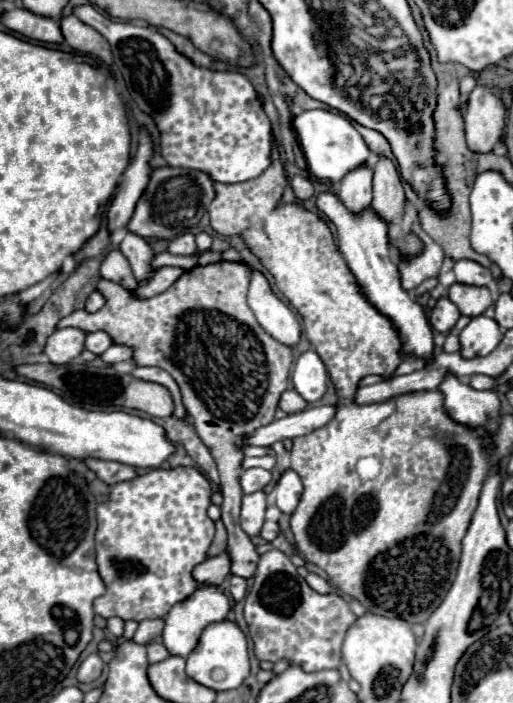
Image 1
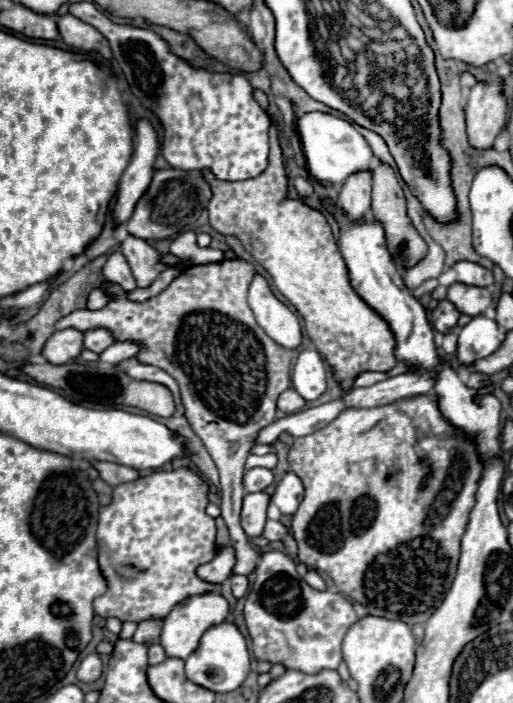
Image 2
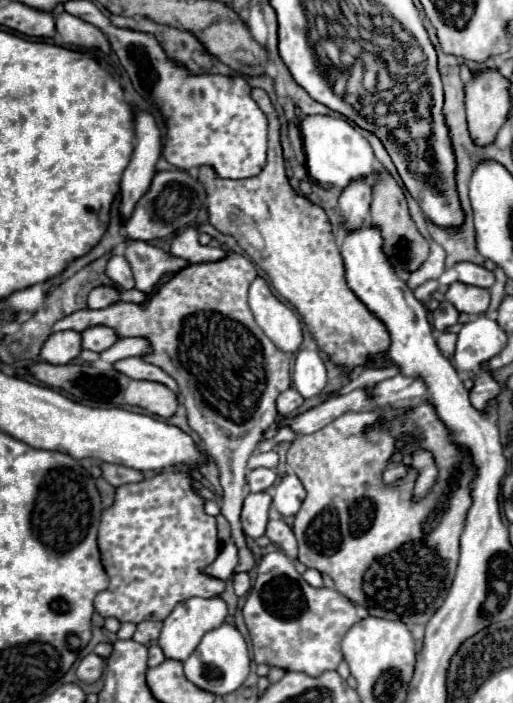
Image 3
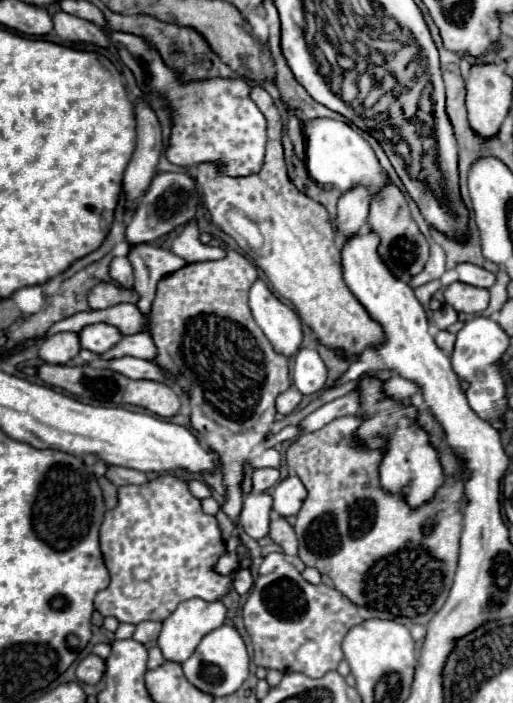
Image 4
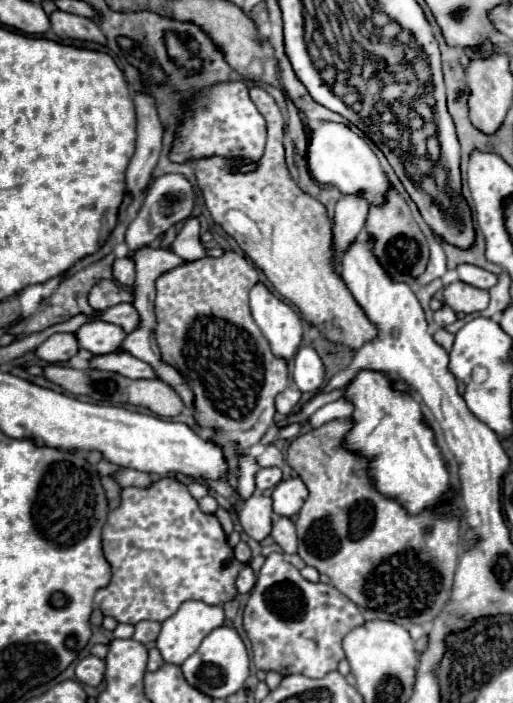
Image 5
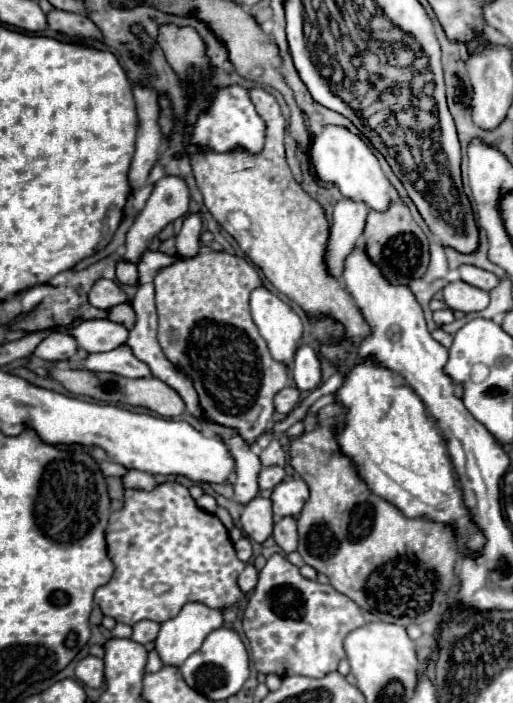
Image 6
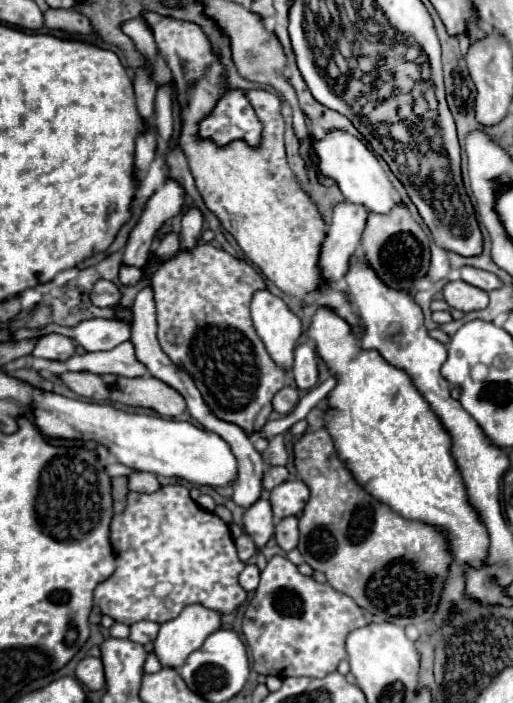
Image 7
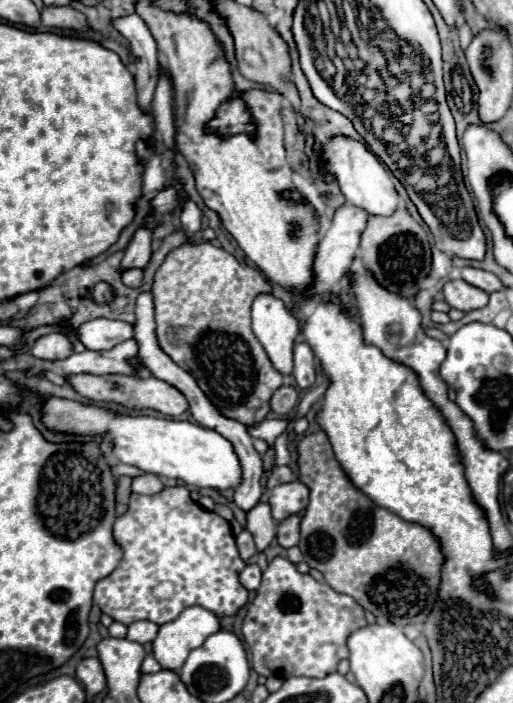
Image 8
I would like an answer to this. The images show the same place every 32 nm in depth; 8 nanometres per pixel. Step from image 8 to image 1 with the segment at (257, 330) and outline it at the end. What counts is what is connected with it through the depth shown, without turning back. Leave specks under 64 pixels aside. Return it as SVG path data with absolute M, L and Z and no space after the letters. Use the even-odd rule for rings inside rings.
M250 264L248 268L250 268L248 306L252 308L256 320L270 336L280 340L282 344L294 346L300 340L300 324L296 314L272 292L266 276L260 270L252 268Z

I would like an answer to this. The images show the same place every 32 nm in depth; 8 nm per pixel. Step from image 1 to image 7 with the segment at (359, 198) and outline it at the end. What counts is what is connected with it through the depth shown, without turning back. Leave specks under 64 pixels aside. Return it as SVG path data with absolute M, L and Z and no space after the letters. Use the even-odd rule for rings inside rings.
M346 200L334 208L334 218L320 254L320 270L326 282L342 284L344 272L348 270L348 258L358 250L366 216L368 214L362 204L352 204Z

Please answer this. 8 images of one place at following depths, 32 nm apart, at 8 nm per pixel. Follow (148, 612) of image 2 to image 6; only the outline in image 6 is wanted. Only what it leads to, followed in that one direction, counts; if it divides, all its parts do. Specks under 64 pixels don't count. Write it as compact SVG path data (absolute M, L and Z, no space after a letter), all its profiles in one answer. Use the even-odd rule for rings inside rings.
M162 482L154 490L128 488L124 492L124 506L110 514L106 528L106 550L114 564L114 576L106 586L96 590L94 604L100 606L104 616L114 618L116 622L130 626L140 620L164 622L176 616L176 612L192 600L210 608L224 608L244 596L236 584L236 578L246 564L236 558L226 528L214 514L200 510L188 488L178 482Z

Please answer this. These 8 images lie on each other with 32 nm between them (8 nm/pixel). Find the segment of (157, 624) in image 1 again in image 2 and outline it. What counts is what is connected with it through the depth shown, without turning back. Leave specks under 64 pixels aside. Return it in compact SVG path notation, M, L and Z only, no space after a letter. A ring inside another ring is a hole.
M144 620L138 624L138 630L132 640L138 644L152 644L160 638L160 632L162 632L162 620Z

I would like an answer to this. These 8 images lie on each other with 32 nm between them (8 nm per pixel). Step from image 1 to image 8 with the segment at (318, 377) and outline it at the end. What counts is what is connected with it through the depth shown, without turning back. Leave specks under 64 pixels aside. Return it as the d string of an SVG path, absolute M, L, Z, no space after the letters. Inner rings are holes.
M300 342L294 346L294 378L298 388L306 390L316 382L316 358L310 344Z

